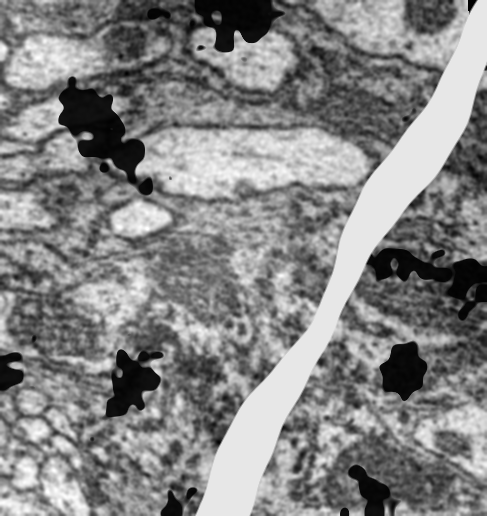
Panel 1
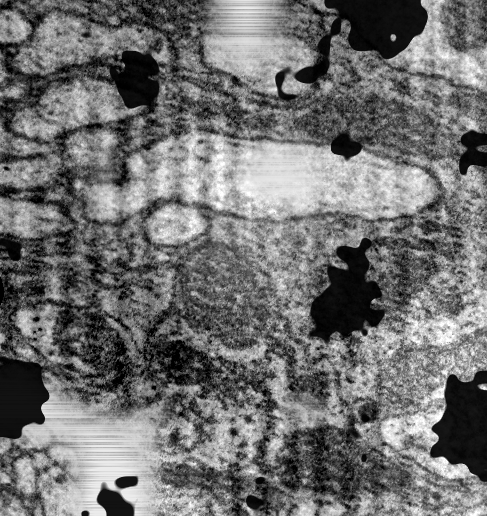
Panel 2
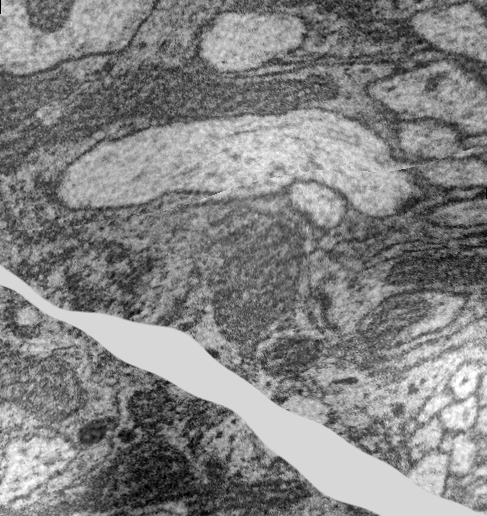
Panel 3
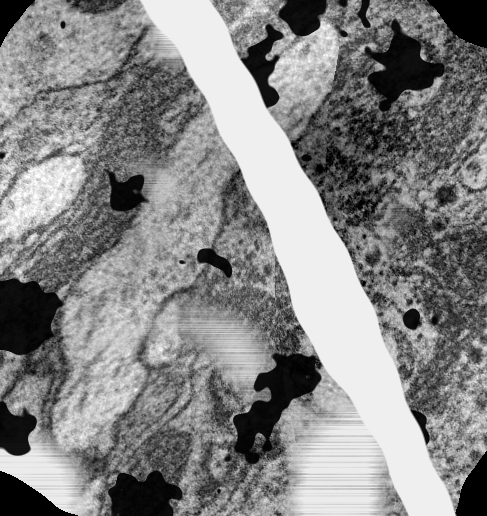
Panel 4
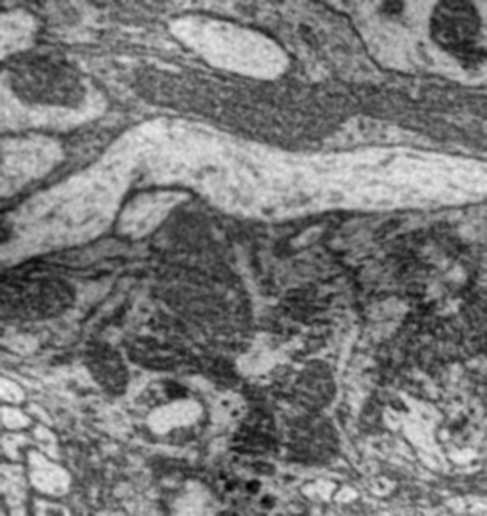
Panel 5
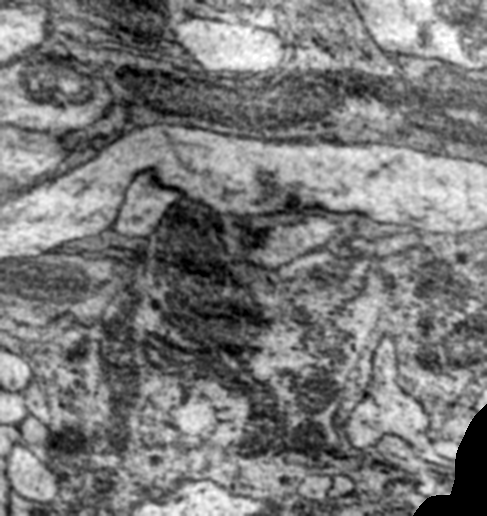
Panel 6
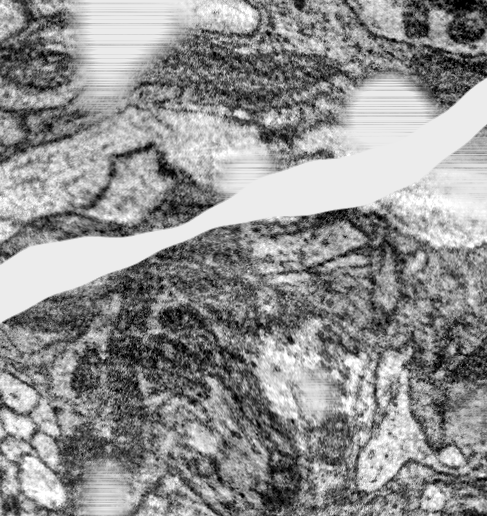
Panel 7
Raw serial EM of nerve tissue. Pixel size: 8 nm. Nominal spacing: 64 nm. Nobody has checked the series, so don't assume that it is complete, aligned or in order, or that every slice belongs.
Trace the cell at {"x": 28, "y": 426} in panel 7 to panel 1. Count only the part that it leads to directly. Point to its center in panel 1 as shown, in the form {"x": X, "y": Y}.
{"x": 30, "y": 430}

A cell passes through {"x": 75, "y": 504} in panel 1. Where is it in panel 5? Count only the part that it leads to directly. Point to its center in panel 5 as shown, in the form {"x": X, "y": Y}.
{"x": 47, "y": 478}

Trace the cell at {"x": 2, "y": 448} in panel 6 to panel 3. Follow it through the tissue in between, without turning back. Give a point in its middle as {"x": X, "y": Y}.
{"x": 464, "y": 450}

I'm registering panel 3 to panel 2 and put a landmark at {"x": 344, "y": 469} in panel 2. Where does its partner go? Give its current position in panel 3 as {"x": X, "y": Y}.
{"x": 118, "y": 489}

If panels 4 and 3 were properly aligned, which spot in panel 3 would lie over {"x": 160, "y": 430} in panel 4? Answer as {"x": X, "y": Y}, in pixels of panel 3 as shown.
{"x": 392, "y": 255}

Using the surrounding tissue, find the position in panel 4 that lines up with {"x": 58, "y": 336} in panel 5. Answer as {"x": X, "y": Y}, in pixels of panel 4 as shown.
{"x": 209, "y": 467}

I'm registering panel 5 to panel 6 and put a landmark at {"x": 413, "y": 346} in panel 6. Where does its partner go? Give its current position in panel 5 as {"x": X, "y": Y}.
{"x": 417, "y": 330}

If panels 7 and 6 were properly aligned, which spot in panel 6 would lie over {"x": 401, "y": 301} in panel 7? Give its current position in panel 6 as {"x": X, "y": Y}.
{"x": 397, "y": 280}

